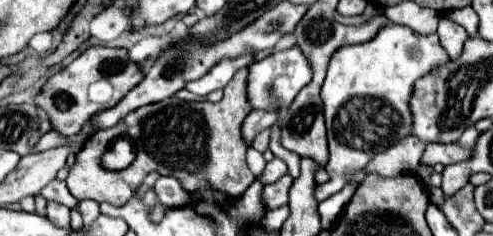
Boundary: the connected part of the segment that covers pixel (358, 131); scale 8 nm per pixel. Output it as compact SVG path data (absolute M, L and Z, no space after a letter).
M395 23L385 25L377 37L367 43L343 45L333 53L321 89L331 153L325 169L331 181L315 187L317 203L341 191L347 179L345 175L363 169L379 149L389 149L411 133L409 97L413 83L445 61L449 61L449 57L445 49L441 49L437 33L419 35Z

